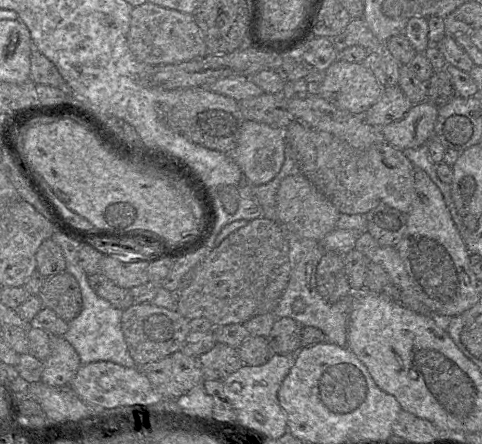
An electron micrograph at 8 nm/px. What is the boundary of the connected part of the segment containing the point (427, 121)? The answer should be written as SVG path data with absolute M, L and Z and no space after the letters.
M429 101L415 104L403 118L381 128L383 140L399 150L427 144L433 137L437 115L438 107Z

